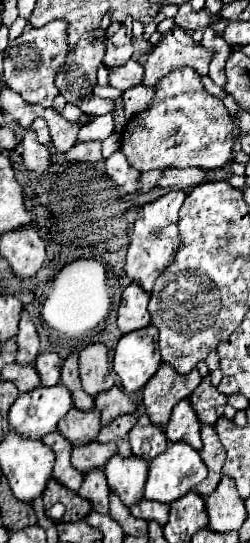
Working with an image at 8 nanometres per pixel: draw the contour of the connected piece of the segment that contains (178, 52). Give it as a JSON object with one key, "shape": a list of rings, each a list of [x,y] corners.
{"shape":[[[173,28],[149,54],[149,60],[145,62],[143,84],[153,86],[159,78],[181,66],[191,66],[203,76],[209,72],[209,60],[211,52],[193,42],[191,36],[185,34],[181,28]]]}

